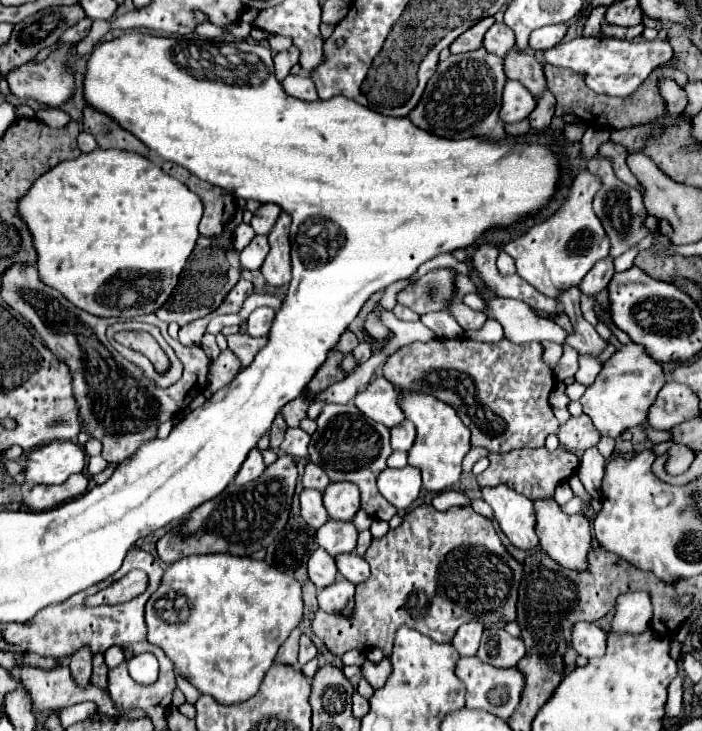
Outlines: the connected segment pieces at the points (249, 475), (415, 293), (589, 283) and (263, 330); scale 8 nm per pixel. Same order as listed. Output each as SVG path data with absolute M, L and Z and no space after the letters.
M253 448L249 452L249 456L245 458L245 462L241 464L241 468L235 476L235 484L241 486L241 484L247 484L247 482L255 480L263 474L263 470L265 470L265 464L263 464L263 458L261 458L261 452L257 448Z
M435 268L421 276L415 284L409 284L397 294L397 302L411 308L417 314L447 310L455 302L455 278L453 268Z
M607 256L587 272L587 276L583 278L579 290L587 296L597 296L601 290L607 288L611 276L613 276L613 258Z
M253 312L247 320L247 332L251 336L265 336L275 320L275 312Z

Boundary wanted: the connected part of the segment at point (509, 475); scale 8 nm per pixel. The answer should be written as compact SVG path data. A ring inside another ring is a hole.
M545 446L543 448L533 448L533 450L515 450L515 452L507 452L507 454L489 454L489 468L477 476L479 486L499 486L505 484L511 490L535 500L549 500L555 494L555 488L569 480L571 476L577 474L579 470L579 456L565 450L563 446L559 446L557 450L549 452Z

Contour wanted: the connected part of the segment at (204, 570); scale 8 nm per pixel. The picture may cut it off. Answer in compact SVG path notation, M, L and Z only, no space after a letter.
M227 554L187 556L173 562L165 570L161 586L145 604L147 642L159 646L179 674L187 678L201 694L213 696L219 704L237 704L257 694L279 646L299 624L301 614L301 584L289 574L253 558Z

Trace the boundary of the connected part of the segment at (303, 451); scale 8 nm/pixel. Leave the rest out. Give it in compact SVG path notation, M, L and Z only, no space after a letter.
M287 428L285 440L281 444L281 452L293 456L293 458L307 458L307 446L311 436L303 432L301 428Z

